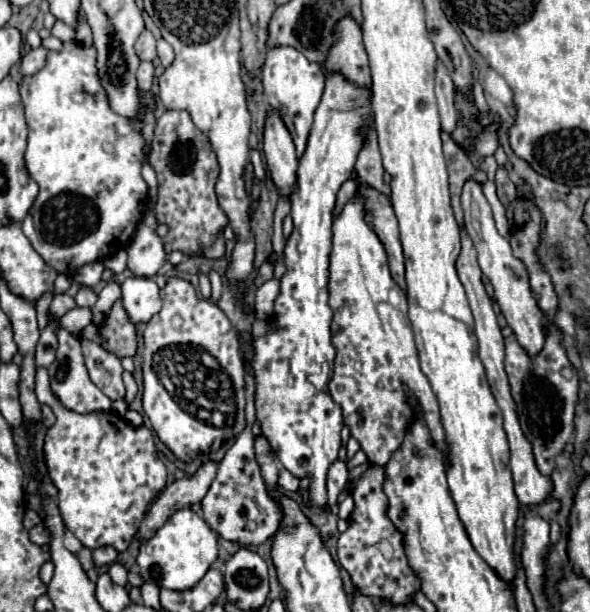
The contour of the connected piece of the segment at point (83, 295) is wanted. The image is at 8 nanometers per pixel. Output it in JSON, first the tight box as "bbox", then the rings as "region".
{"bbox":[76,287,96,309],"region":[[[82,287],[78,291],[78,295],[76,295],[76,303],[78,303],[78,307],[88,307],[90,309],[96,303],[96,293],[92,289],[88,289],[88,287]]]}

